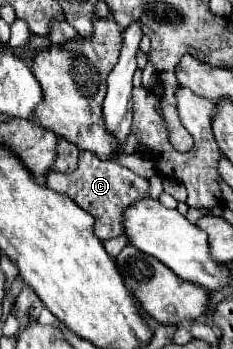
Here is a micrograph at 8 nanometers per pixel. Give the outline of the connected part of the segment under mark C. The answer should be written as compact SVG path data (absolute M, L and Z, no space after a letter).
M82 152L80 164L74 172L56 172L50 170L46 174L46 186L64 192L70 196L80 208L94 216L94 234L100 240L108 240L122 234L122 210L134 202L134 198L144 198L148 190L148 180L136 176L130 170L124 170L114 158L98 158L94 152Z

